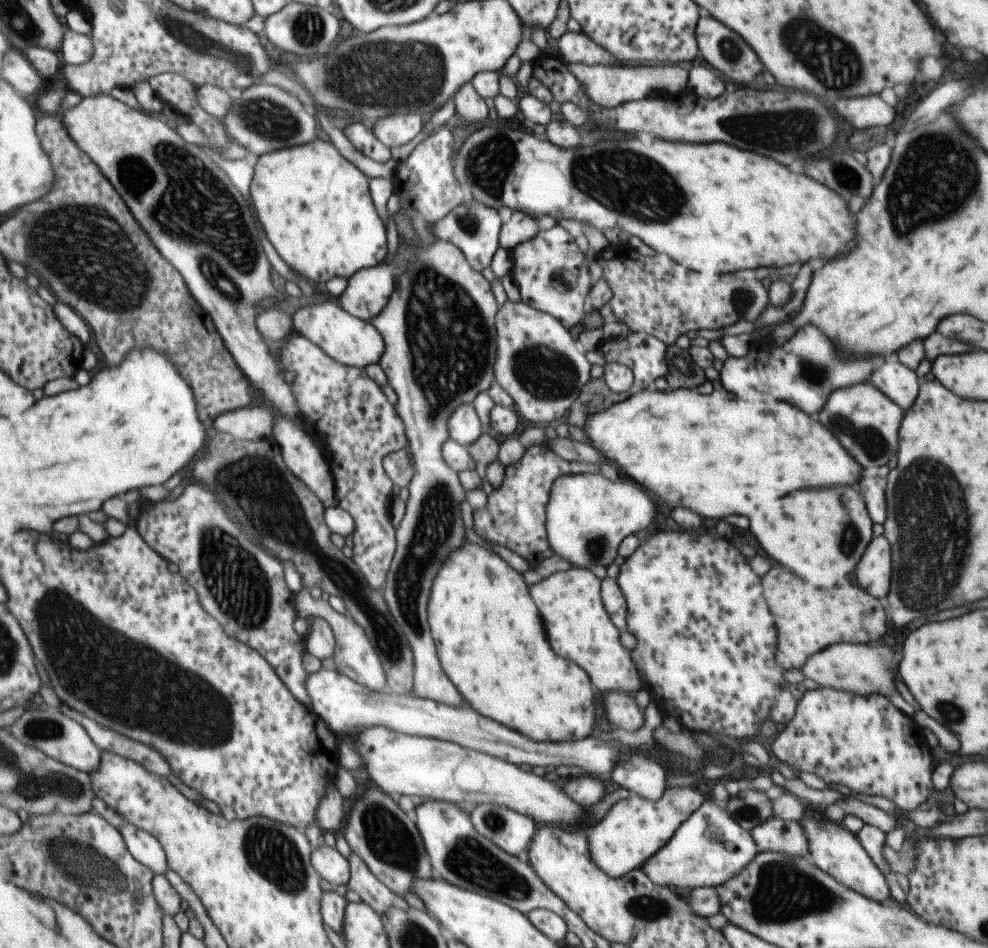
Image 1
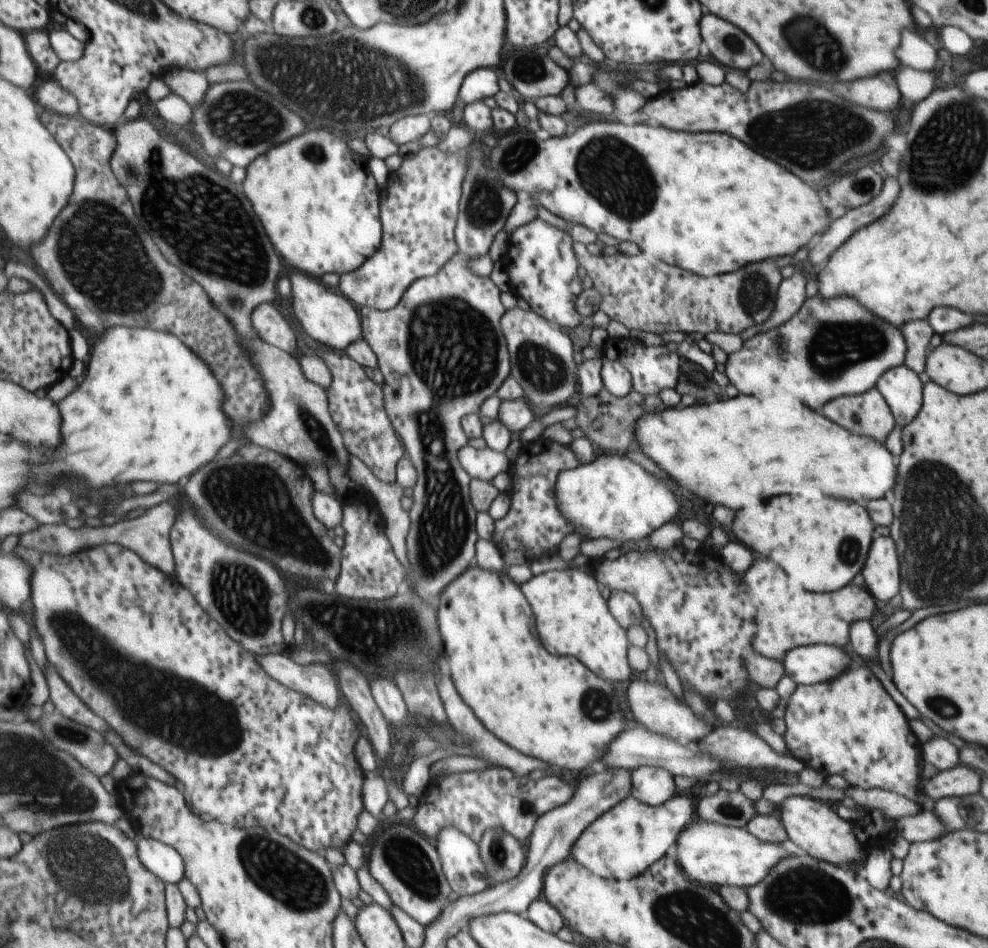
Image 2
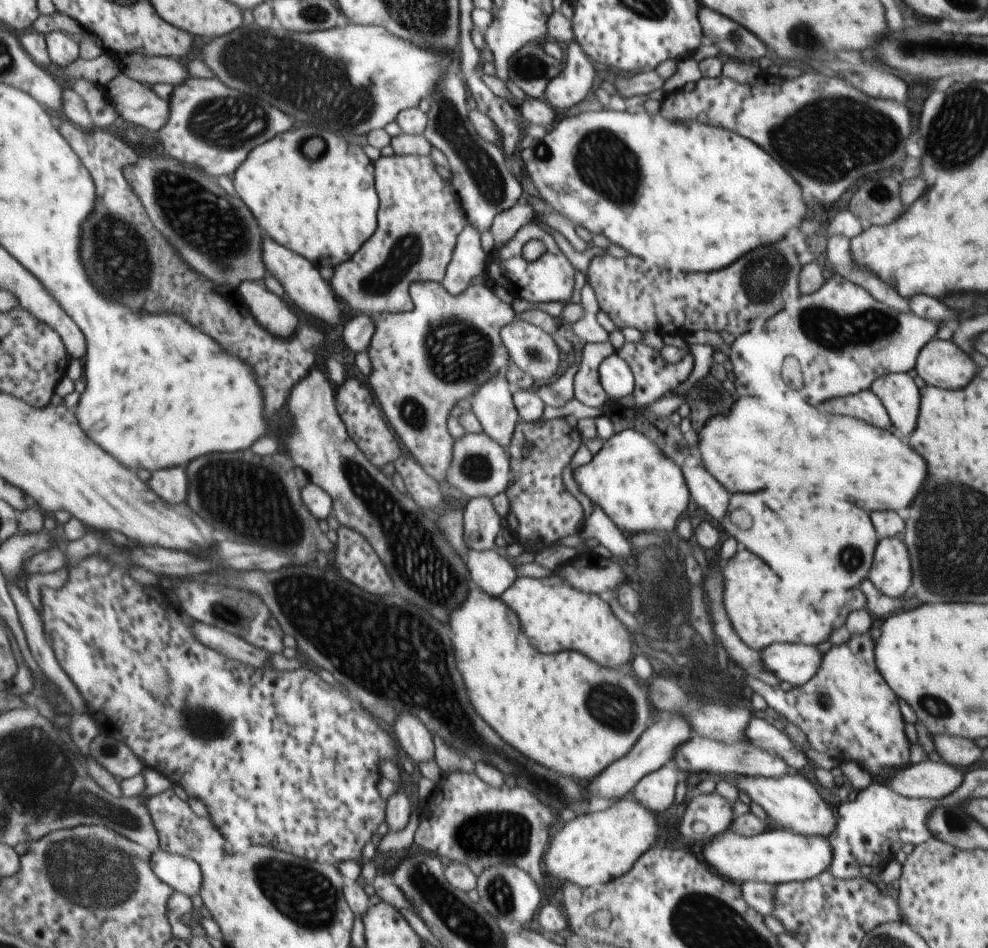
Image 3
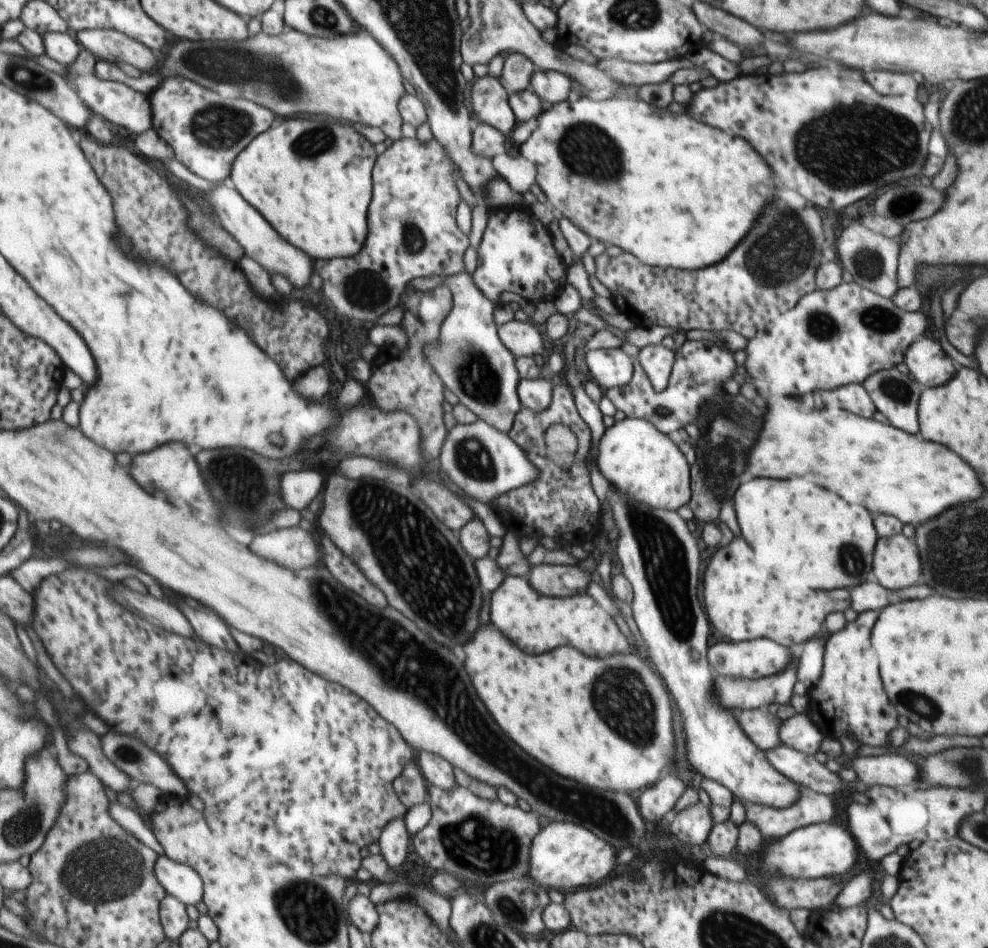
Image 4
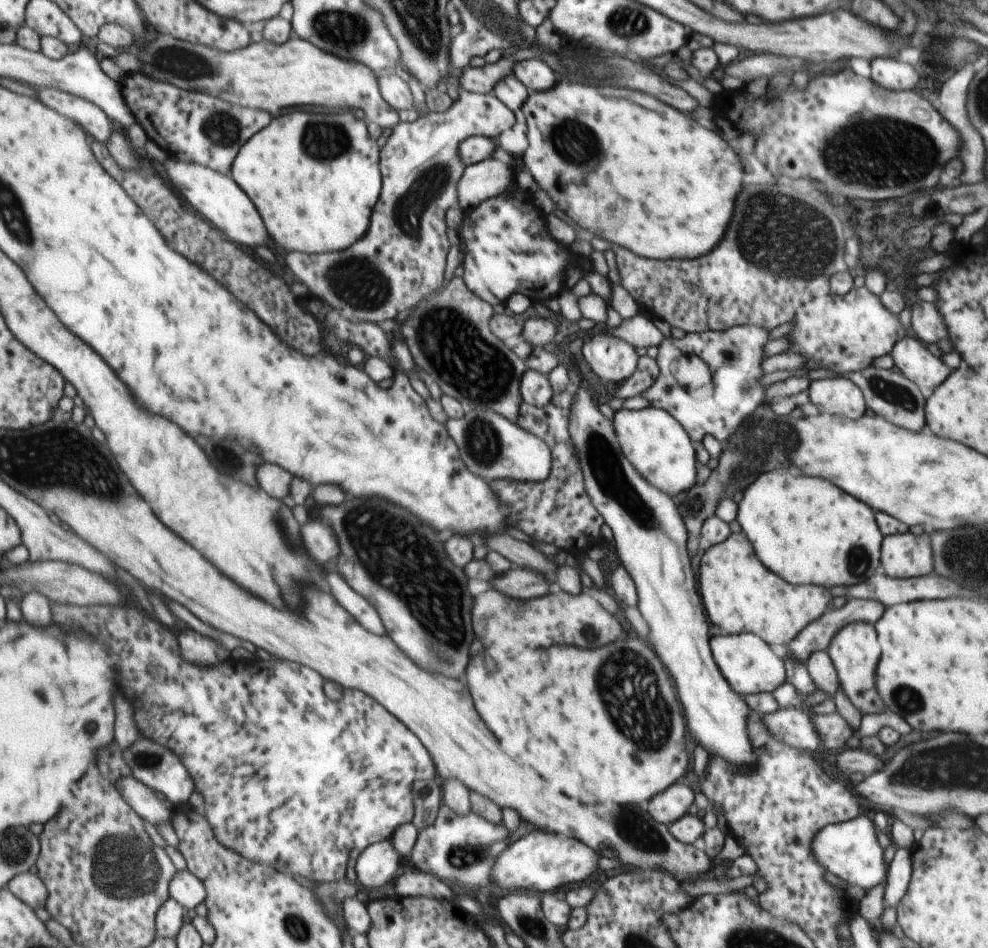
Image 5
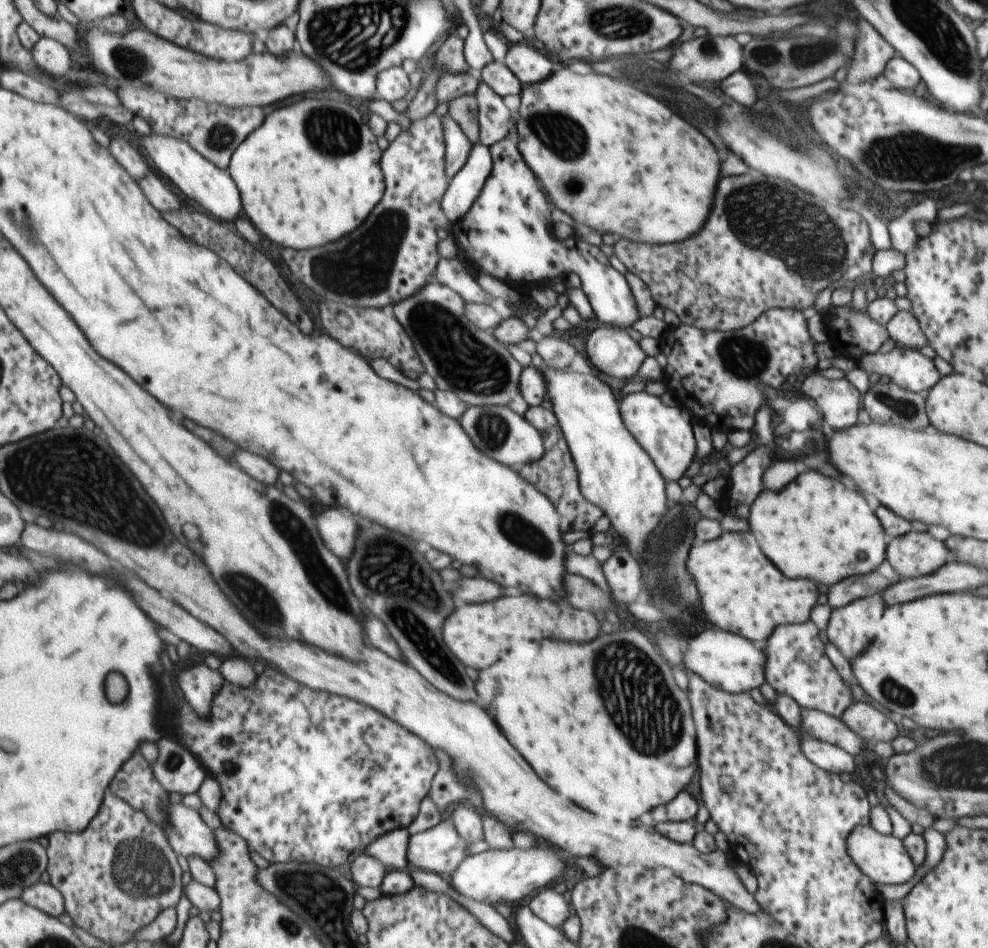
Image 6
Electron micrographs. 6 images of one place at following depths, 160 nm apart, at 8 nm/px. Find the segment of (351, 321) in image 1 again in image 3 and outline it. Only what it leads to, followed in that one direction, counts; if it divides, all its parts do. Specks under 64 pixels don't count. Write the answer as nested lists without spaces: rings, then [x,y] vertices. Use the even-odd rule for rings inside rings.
[[[268,235],[267,237],[269,239],[263,238],[263,262],[265,262],[265,268],[267,268],[270,275],[280,282],[287,295],[293,298],[294,304],[297,304],[305,314],[323,320],[323,324],[327,324],[331,328],[339,326],[341,320],[351,316],[347,307],[335,296],[331,283],[321,276],[317,264],[313,266],[313,261],[309,262],[307,258],[299,256],[297,252],[291,252],[287,246],[279,244],[279,242],[271,242],[273,238]]]

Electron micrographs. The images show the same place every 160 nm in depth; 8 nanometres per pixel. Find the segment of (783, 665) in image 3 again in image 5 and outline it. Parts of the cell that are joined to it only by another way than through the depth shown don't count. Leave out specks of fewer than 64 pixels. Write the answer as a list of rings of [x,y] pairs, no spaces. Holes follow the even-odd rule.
[[[719,632],[710,640],[711,652],[724,679],[737,694],[755,694],[757,692],[773,692],[786,680],[784,664],[762,638],[755,634],[739,634],[725,636]]]

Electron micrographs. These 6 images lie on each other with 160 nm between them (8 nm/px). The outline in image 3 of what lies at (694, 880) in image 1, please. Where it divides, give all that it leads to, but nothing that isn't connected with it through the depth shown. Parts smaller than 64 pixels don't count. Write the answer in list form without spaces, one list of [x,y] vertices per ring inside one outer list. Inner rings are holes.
[[[770,827],[756,836],[741,836],[726,830],[701,848],[701,858],[715,874],[742,886],[748,881],[779,884],[800,882],[818,876],[831,864],[831,844],[823,836],[803,836],[791,830]]]

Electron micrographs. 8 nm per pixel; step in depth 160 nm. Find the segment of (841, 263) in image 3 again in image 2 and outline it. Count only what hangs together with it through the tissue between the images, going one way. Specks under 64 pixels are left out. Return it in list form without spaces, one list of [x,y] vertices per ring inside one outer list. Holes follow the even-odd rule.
[[[911,320],[902,326],[903,340],[905,340],[905,356],[902,364],[910,368],[915,373],[923,372],[925,367],[925,348],[931,340],[931,326],[927,322],[921,322],[921,334],[911,334],[911,328],[917,326]]]

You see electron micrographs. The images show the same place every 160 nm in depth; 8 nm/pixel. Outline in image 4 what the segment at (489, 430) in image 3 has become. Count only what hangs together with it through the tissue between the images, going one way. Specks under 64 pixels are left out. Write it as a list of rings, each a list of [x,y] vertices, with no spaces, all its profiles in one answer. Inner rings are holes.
[[[467,272],[445,277],[443,286],[454,293],[454,308],[441,326],[441,342],[425,346],[427,362],[435,368],[446,388],[456,394],[460,403],[497,430],[510,432],[513,418],[521,407],[515,396],[519,374],[515,370],[513,356],[498,334],[499,326],[495,324],[493,314],[497,305],[481,292]]]

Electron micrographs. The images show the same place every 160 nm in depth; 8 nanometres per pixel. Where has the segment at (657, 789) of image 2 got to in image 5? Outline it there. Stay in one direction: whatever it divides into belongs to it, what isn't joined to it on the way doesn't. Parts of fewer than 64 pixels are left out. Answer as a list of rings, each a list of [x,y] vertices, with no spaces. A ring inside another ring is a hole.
[[[673,784],[667,792],[661,792],[655,800],[649,800],[647,810],[643,808],[643,812],[659,824],[669,824],[685,815],[687,808],[692,806],[691,802],[693,792],[685,784]]]

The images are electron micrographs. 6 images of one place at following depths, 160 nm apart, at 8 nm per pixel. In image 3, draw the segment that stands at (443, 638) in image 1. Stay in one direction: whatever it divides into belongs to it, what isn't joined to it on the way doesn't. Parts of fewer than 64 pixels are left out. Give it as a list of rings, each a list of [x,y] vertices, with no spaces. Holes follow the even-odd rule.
[[[473,585],[467,602],[463,602],[459,608],[455,608],[455,612],[451,612],[451,630],[453,630],[453,644],[455,644],[455,654],[459,660],[459,670],[463,672],[465,684],[467,684],[467,694],[471,696],[471,702],[475,704],[475,710],[497,730],[499,736],[503,736],[503,740],[507,740],[507,744],[511,744],[517,752],[521,752],[523,756],[527,756],[529,760],[535,760],[537,764],[543,764],[545,768],[551,768],[557,774],[569,776],[569,778],[593,778],[597,776],[605,766],[609,766],[611,762],[615,762],[617,758],[625,754],[627,748],[633,746],[633,742],[637,740],[637,736],[645,730],[645,726],[649,724],[649,704],[645,698],[645,688],[641,688],[629,674],[627,668],[599,668],[593,664],[593,660],[589,662],[582,653],[579,652],[557,652],[557,654],[539,654],[535,650],[535,646],[529,644],[529,640],[523,636],[521,628],[519,628],[519,620],[517,616],[507,608],[507,604],[501,598],[493,598],[487,592],[484,592],[478,586]]]

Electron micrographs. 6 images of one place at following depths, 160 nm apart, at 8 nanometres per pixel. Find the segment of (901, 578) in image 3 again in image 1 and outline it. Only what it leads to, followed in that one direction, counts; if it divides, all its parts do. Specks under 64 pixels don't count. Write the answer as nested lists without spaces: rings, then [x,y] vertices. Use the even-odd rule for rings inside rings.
[[[883,535],[871,539],[869,546],[862,552],[859,559],[859,568],[855,567],[853,582],[861,588],[867,588],[866,592],[871,593],[875,598],[886,596],[889,590],[893,564],[890,554],[893,552],[890,543]]]

